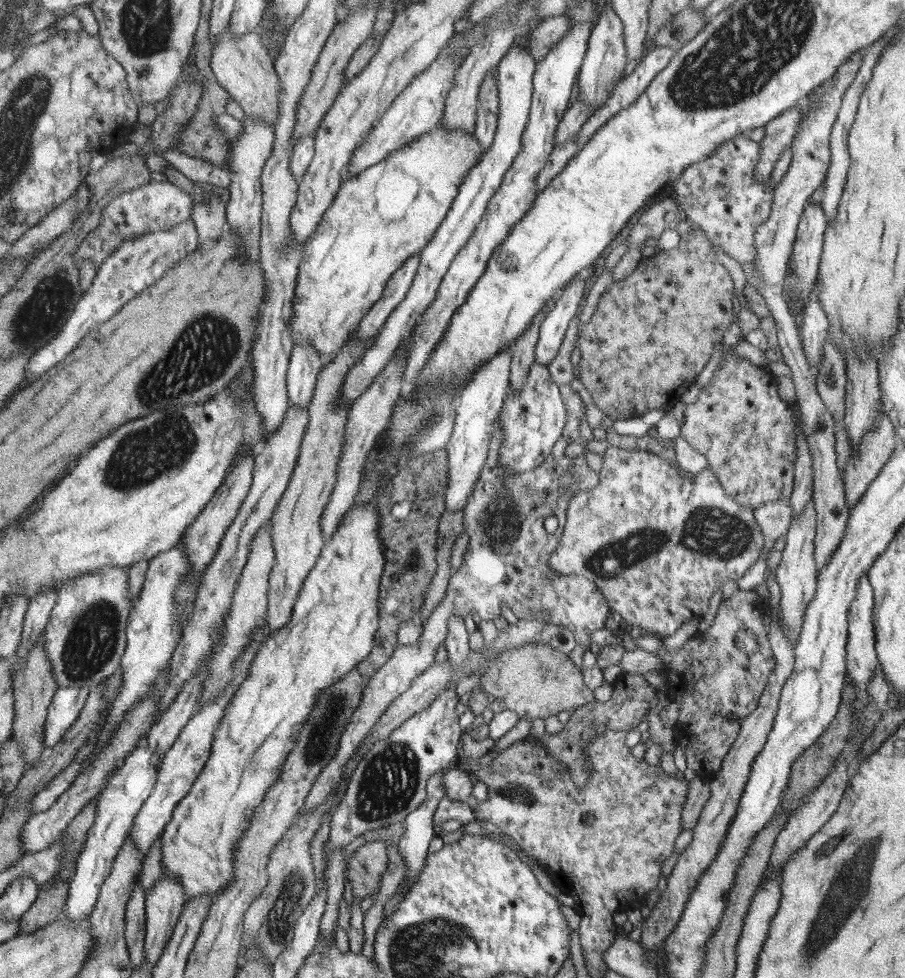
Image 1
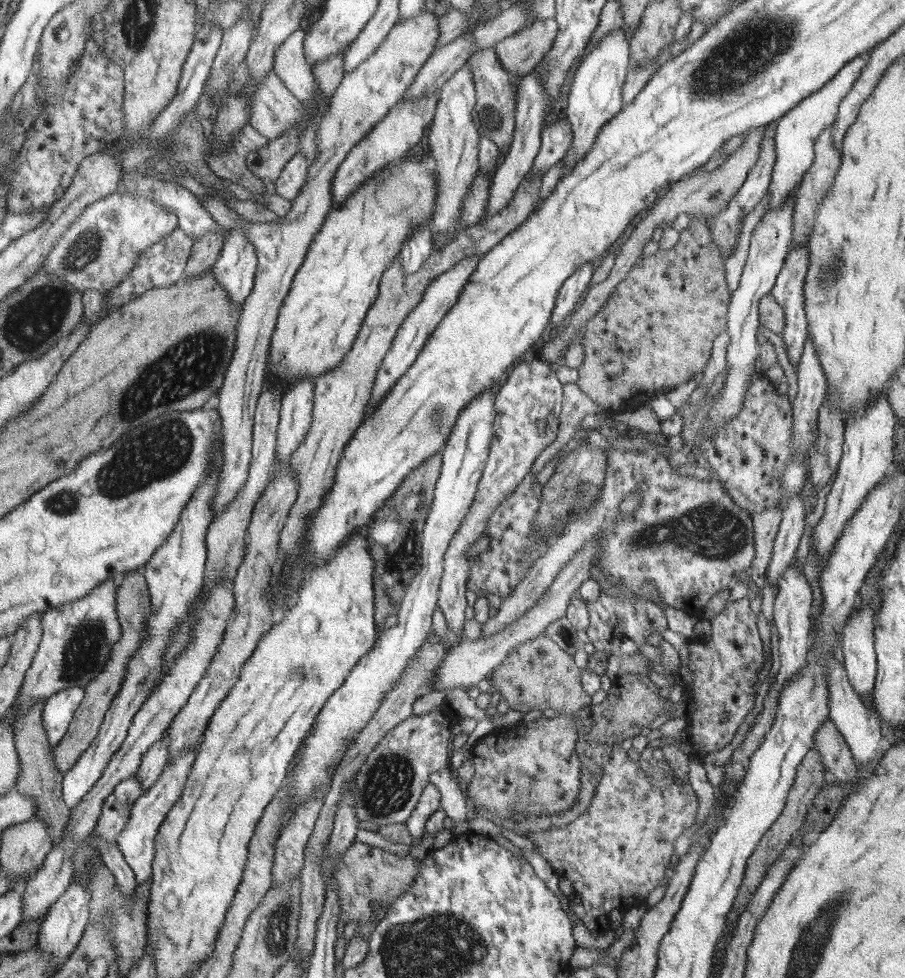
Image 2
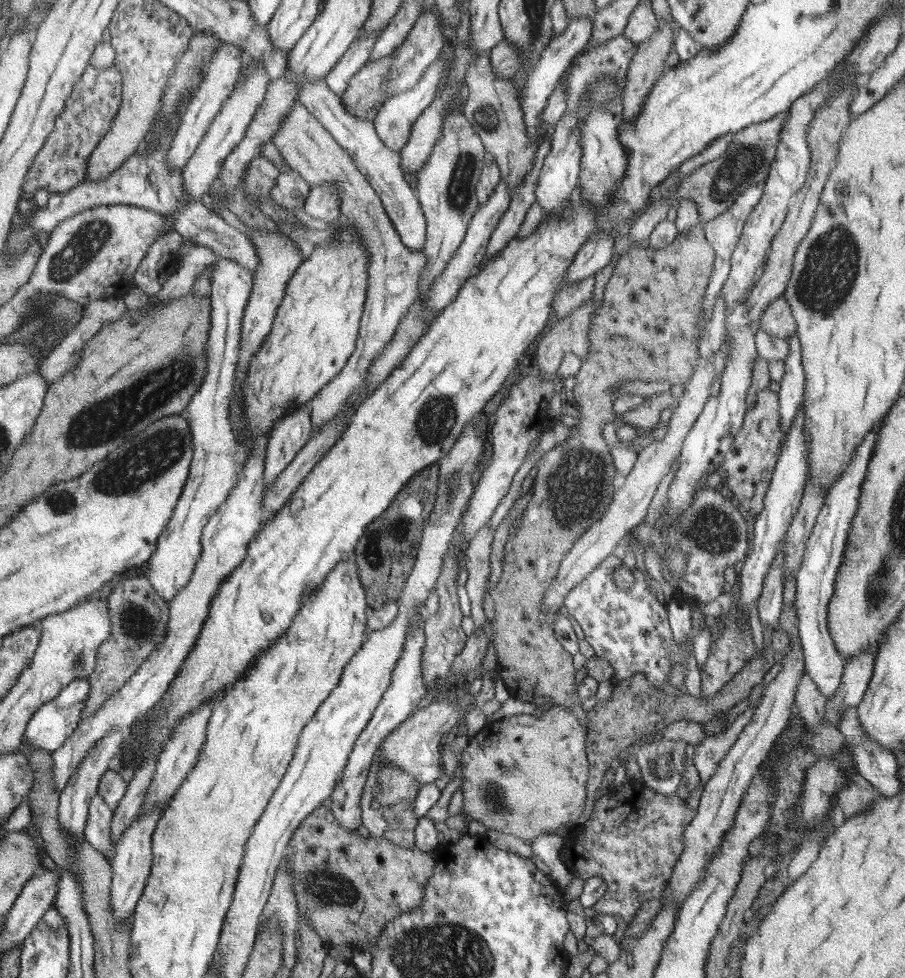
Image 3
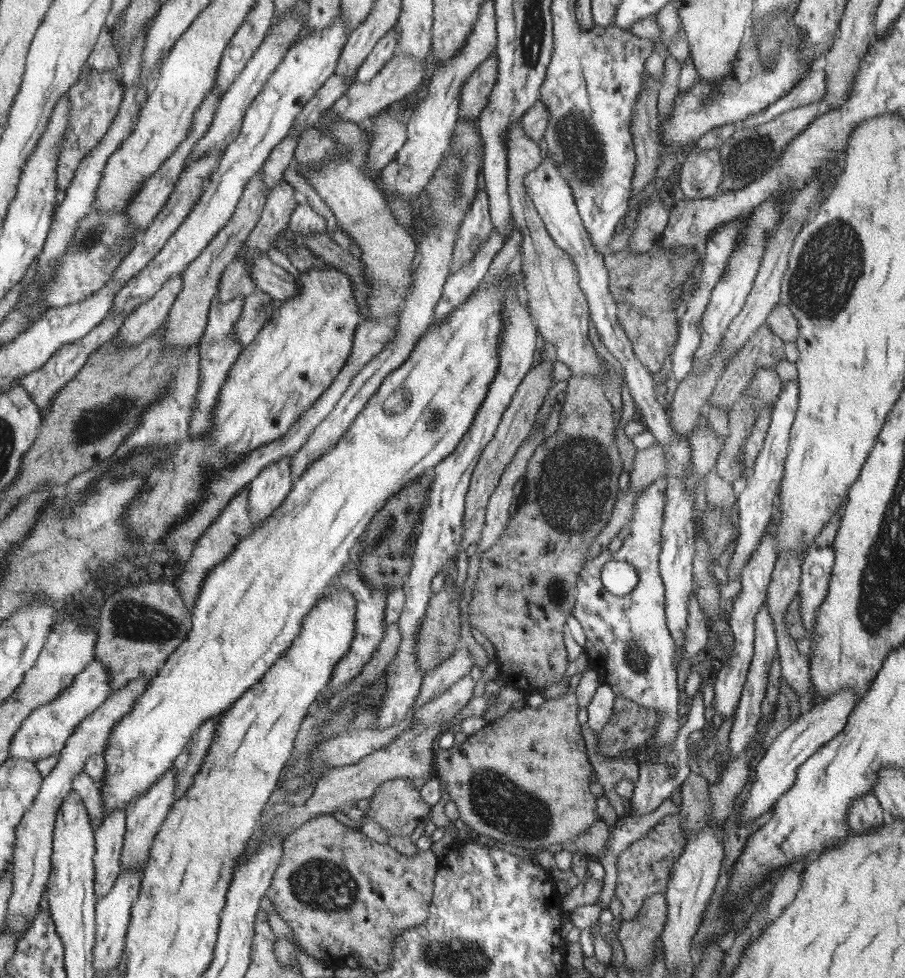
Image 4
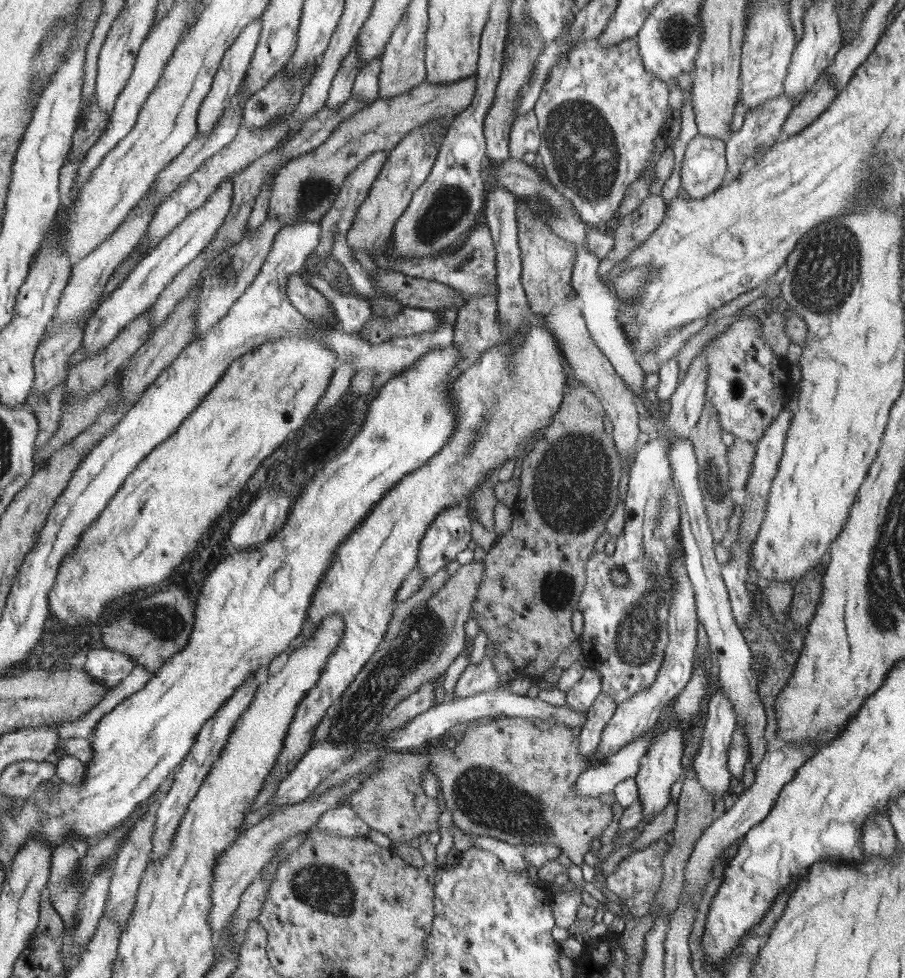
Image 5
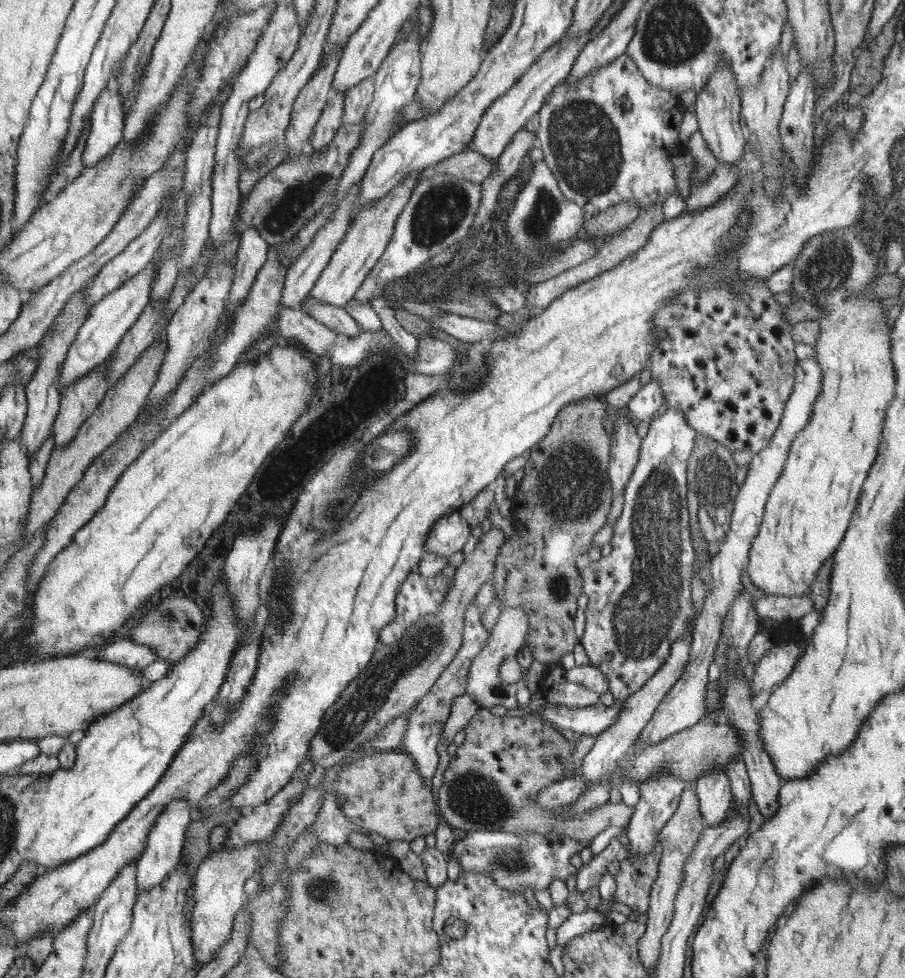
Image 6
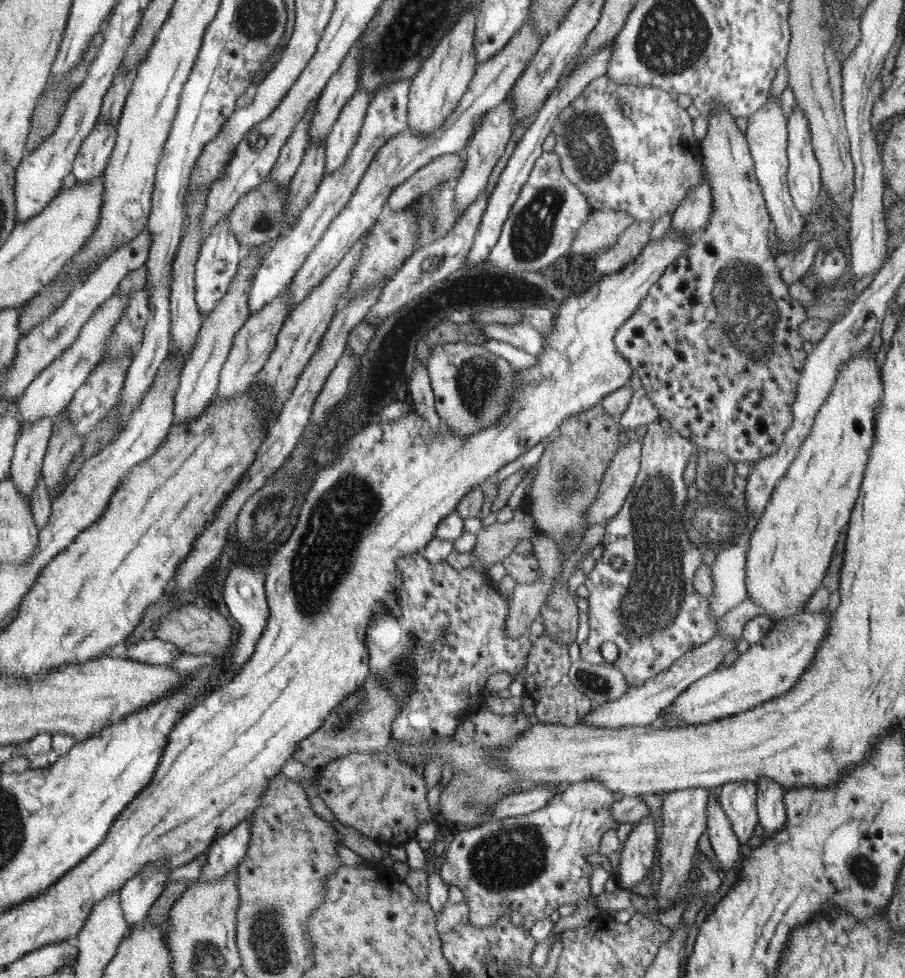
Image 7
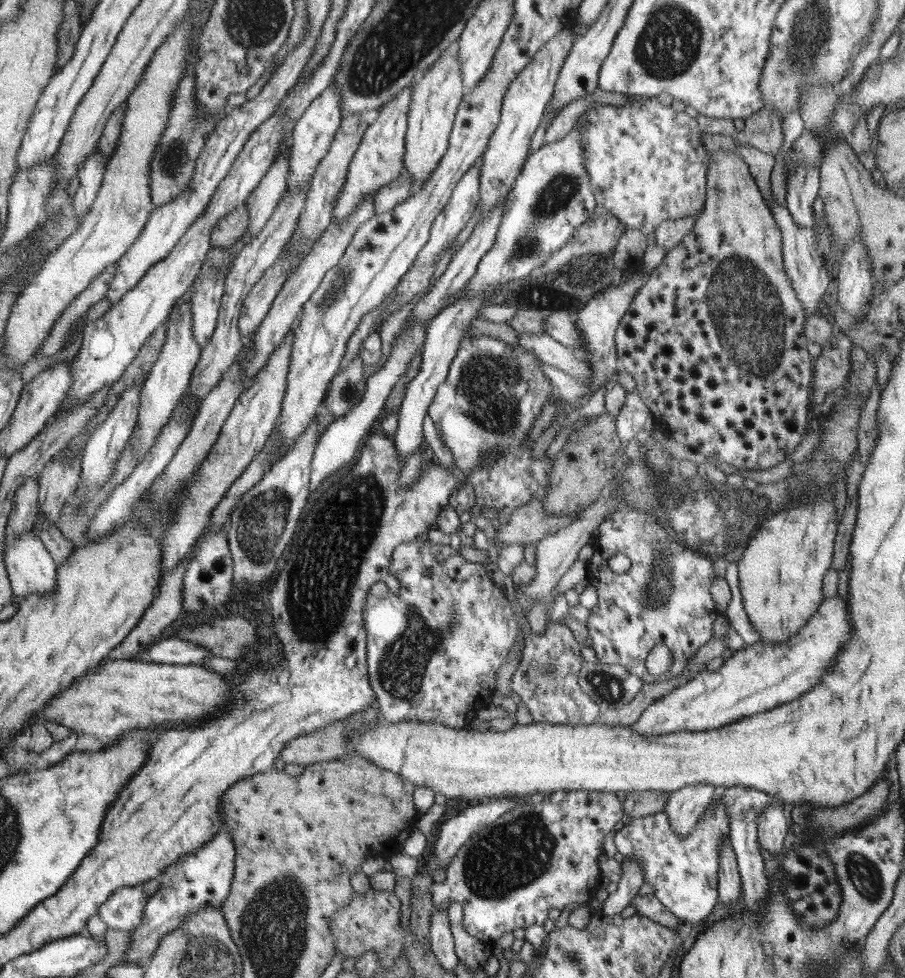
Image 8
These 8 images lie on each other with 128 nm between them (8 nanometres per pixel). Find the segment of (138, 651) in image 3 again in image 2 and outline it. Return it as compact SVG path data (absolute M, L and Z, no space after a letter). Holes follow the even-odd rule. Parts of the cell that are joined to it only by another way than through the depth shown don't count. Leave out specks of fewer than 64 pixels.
M132 572L126 578L119 579L119 590L116 594L119 613L119 622L122 624L123 637L113 646L111 656L107 658L107 664L104 665L103 672L94 680L90 681L84 689L86 697L83 704L76 710L75 718L71 722L69 732L54 747L53 757L57 764L57 769L65 775L72 765L79 760L79 756L88 748L88 745L95 740L99 734L99 728L103 724L104 717L115 701L116 694L119 693L123 681L128 673L129 662L135 656L141 644L148 637L148 617L151 616L152 606L151 594L148 593L147 580L142 576L142 572Z

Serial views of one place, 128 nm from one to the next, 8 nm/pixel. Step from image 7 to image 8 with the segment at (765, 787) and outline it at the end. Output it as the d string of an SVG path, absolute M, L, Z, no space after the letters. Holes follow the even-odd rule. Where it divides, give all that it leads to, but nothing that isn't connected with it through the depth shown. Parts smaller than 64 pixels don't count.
M771 796L771 806L759 817L758 840L764 852L776 854L784 846L786 831L789 830L784 817L784 802Z

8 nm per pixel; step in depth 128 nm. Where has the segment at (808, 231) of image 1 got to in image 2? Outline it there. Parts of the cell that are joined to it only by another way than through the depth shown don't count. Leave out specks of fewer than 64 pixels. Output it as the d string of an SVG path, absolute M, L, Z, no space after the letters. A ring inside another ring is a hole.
M809 236L805 242L801 244L792 245L787 257L785 258L785 263L778 273L776 284L774 284L771 290L771 295L776 299L776 302L782 306L785 312L785 329L783 330L783 341L785 344L786 354L790 360L790 364L793 368L797 368L802 359L803 348L807 339L807 320L806 313L804 310L804 277L807 273L808 268L808 247L807 242L809 241Z

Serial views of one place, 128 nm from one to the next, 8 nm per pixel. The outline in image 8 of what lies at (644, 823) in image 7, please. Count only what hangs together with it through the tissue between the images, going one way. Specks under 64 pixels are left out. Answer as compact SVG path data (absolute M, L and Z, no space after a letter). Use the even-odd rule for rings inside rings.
M625 857L621 864L623 873L620 876L616 891L610 893L605 899L603 909L600 910L604 915L620 915L620 912L631 905L633 898L638 894L640 886L644 884L643 870L641 864L635 858Z

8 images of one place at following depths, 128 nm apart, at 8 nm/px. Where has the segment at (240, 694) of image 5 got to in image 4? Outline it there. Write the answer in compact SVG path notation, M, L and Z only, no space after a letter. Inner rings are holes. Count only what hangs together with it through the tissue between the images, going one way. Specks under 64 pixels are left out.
M216 717L207 719L201 727L196 730L193 741L189 744L189 755L187 761L179 768L178 781L175 784L175 800L180 800L191 787L194 777L199 773L203 758L208 754L210 746L217 736Z

